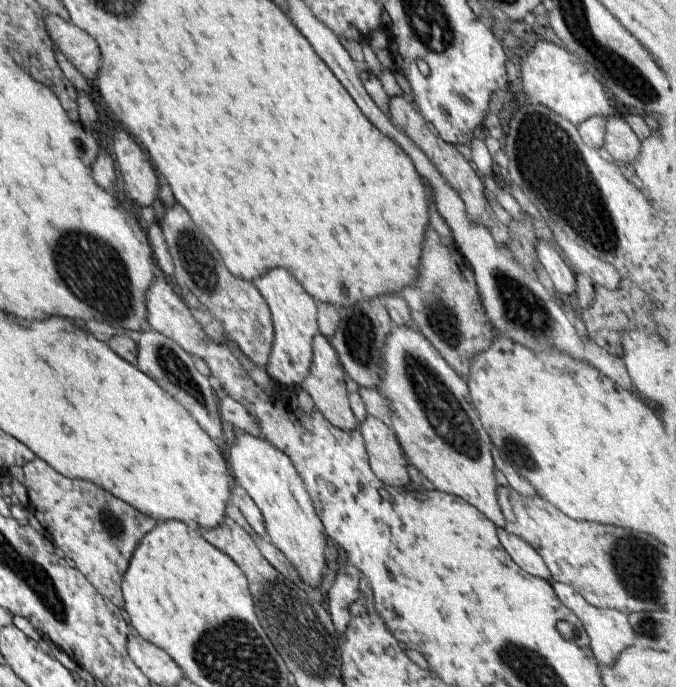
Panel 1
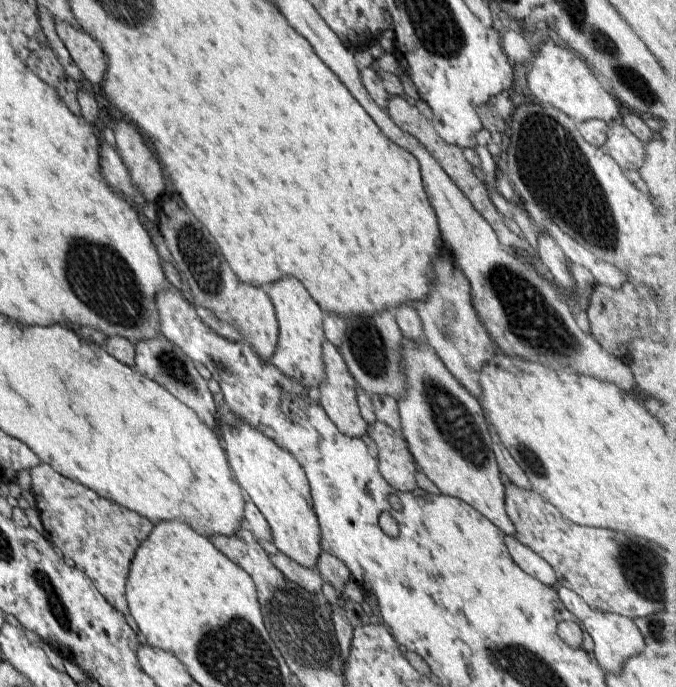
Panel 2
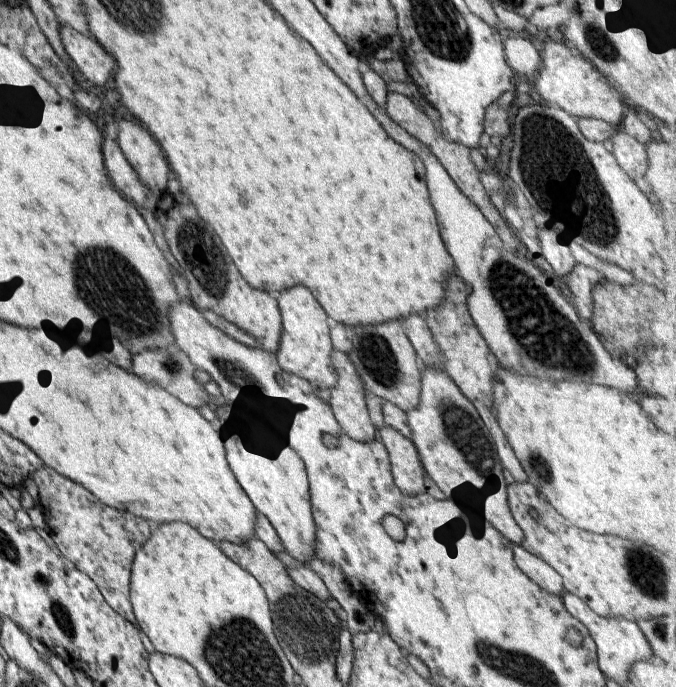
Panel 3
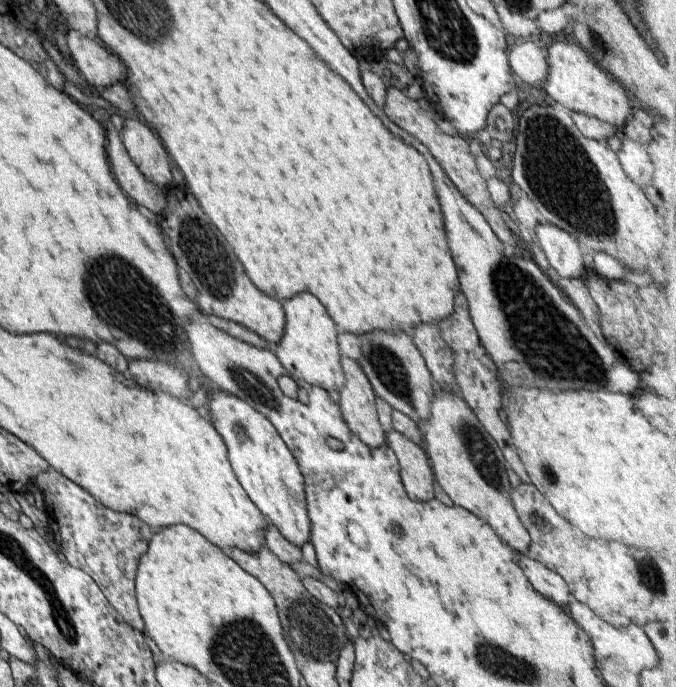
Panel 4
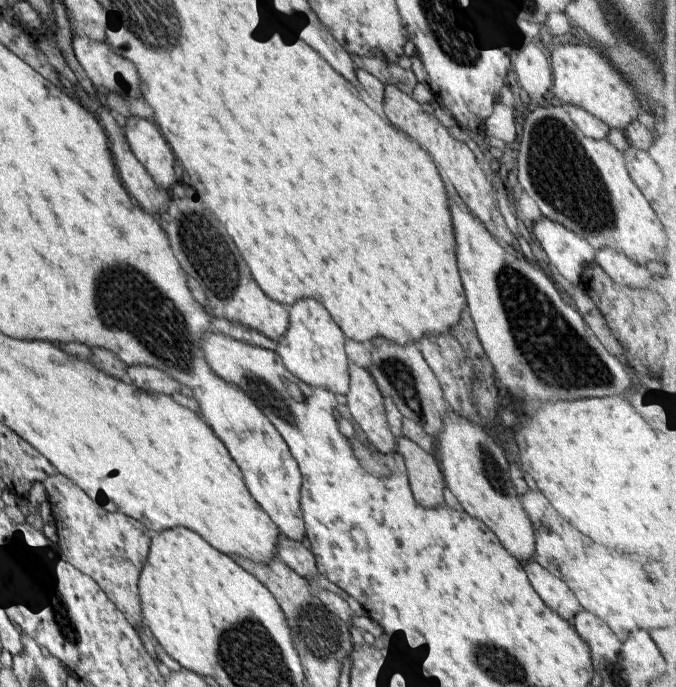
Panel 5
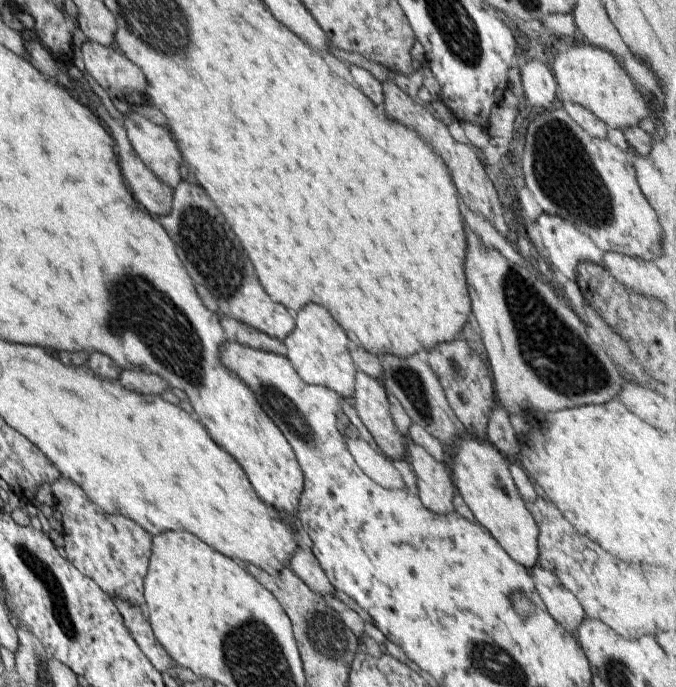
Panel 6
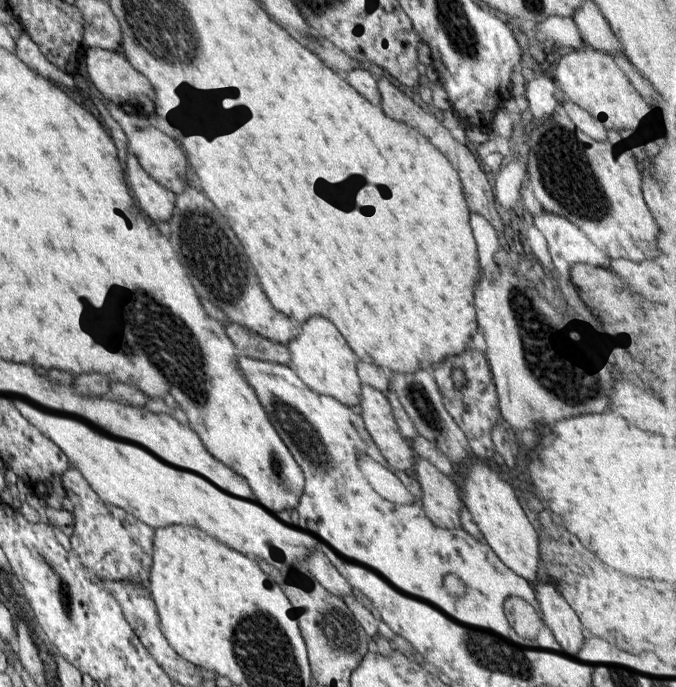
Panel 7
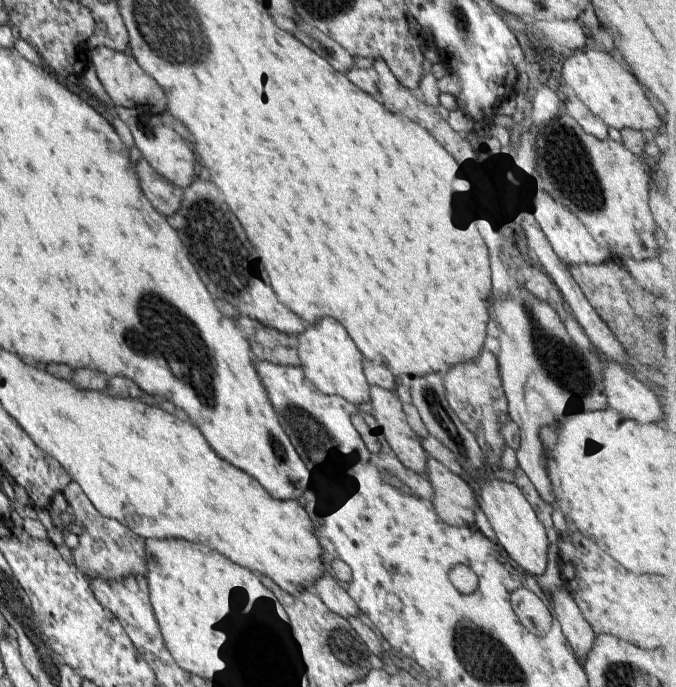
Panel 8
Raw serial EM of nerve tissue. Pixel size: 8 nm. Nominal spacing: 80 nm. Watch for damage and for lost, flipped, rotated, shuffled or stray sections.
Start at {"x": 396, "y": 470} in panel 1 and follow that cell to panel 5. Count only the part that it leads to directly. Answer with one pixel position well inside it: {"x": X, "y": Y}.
{"x": 427, "y": 482}

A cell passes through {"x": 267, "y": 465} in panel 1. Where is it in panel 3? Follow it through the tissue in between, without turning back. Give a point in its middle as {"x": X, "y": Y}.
{"x": 274, "y": 477}

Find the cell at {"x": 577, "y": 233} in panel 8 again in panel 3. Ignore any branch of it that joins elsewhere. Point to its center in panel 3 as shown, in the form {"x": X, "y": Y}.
{"x": 555, "y": 249}

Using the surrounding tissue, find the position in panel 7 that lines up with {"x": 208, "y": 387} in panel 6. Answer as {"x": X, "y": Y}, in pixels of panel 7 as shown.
{"x": 205, "y": 393}

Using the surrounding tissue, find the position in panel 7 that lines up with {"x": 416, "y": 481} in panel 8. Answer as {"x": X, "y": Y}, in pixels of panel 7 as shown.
{"x": 413, "y": 488}

